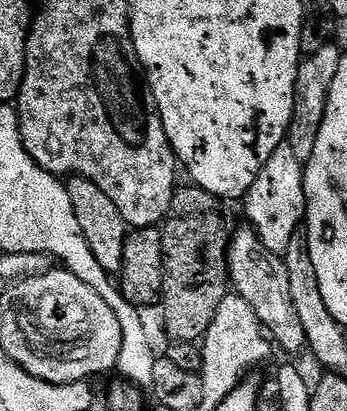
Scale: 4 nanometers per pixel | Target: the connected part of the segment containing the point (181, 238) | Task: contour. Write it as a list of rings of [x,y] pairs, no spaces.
[[[193,184],[179,185],[170,212],[161,223],[164,284],[162,322],[170,342],[198,342],[209,330],[220,302],[231,289],[226,254],[232,229],[222,215],[223,203]]]

